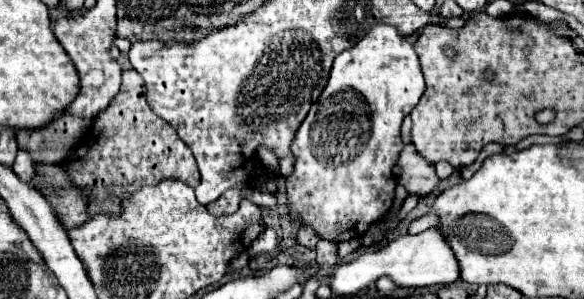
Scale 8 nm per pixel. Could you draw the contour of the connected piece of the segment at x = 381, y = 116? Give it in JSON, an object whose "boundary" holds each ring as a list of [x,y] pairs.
{"boundary":[[[382,23],[372,27],[360,41],[338,53],[328,85],[312,105],[306,121],[294,137],[292,149],[296,165],[294,173],[286,179],[290,215],[300,217],[306,225],[312,225],[316,233],[328,241],[358,239],[372,223],[384,219],[392,205],[396,187],[392,167],[398,161],[398,153],[404,149],[400,125],[402,119],[416,107],[422,93],[424,77],[414,45],[392,25]]]}

